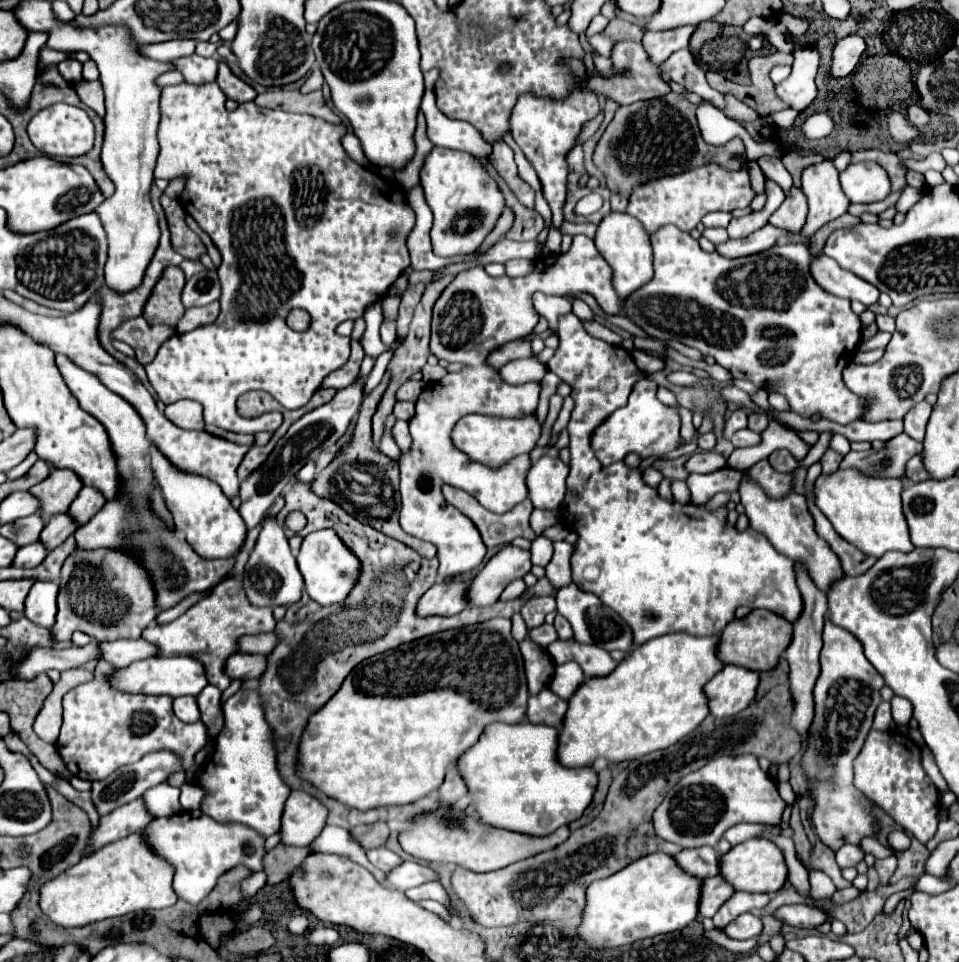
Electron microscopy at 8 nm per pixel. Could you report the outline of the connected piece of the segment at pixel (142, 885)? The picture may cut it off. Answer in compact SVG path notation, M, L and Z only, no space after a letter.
M135 832L119 842L111 842L95 850L91 856L83 856L79 864L67 868L51 882L45 882L39 888L39 906L43 914L63 928L79 928L137 910L173 906L177 902L171 888L173 868L157 858L139 836L141 834Z

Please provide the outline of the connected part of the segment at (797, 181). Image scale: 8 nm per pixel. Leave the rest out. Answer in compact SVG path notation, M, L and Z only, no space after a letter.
M814 153L811 156L797 156L797 154L785 154L783 156L783 164L789 170L789 174L793 176L793 186L801 186L801 172L811 166L811 164L819 164L824 157L821 154Z

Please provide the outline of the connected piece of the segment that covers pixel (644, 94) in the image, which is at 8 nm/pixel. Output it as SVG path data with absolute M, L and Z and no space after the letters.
M617 42L613 46L613 56L611 56L613 64L617 68L623 68L623 70L629 70L629 76L615 76L611 80L593 80L587 76L587 88L591 88L595 94L605 94L607 98L613 98L615 102L619 102L621 106L625 104L633 104L637 100L651 100L651 98L659 98L663 94L669 94L671 88L661 80L659 76L659 70L657 66L653 66L649 60L647 60L647 54L641 46L641 42Z

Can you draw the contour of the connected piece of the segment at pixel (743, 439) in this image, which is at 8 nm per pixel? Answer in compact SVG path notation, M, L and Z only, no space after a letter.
M748 428L738 430L731 438L735 448L748 447L759 442L759 435Z

